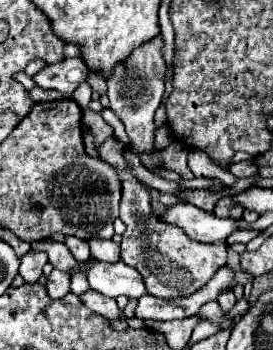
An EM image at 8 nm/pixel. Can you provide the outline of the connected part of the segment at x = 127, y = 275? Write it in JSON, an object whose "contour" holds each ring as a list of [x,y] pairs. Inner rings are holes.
{"contour":[[[96,261],[88,271],[88,283],[94,291],[106,297],[126,295],[128,299],[138,299],[146,295],[146,285],[142,275],[126,263],[102,263]]]}

